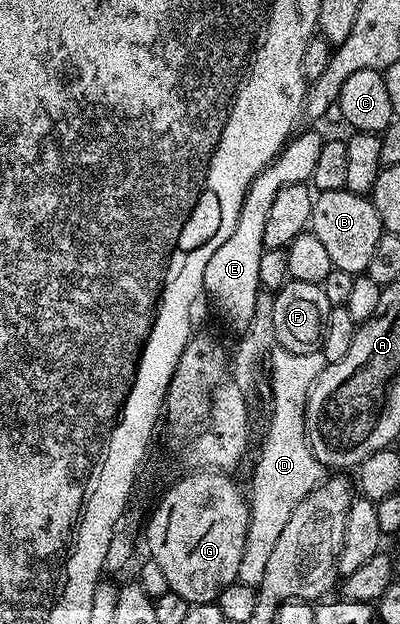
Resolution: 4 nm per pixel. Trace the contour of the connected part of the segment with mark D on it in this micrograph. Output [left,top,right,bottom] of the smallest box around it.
[240,346,326,578]

